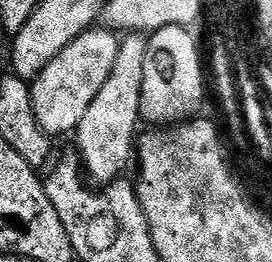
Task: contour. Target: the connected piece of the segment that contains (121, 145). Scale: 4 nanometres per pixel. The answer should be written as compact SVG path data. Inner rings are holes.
M129 32L120 42L117 60L114 61L114 69L111 70L106 84L102 85L101 92L94 97L93 104L86 109L86 114L82 117L75 133L74 140L78 143L79 153L83 166L92 171L116 171L112 173L122 173L134 155L136 149L136 138L138 125L140 126L140 103L142 93L142 83L144 83L144 69L148 51L149 38L143 32Z

